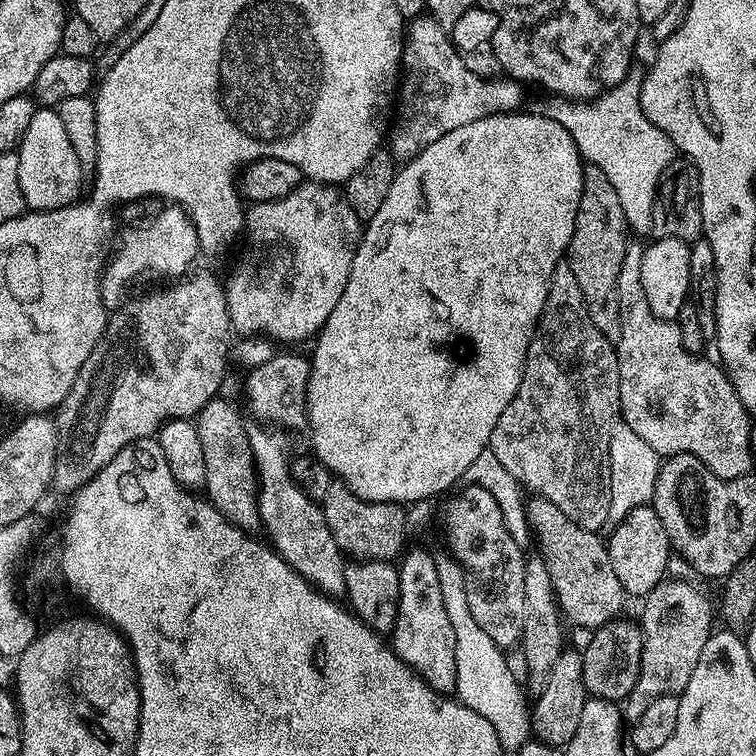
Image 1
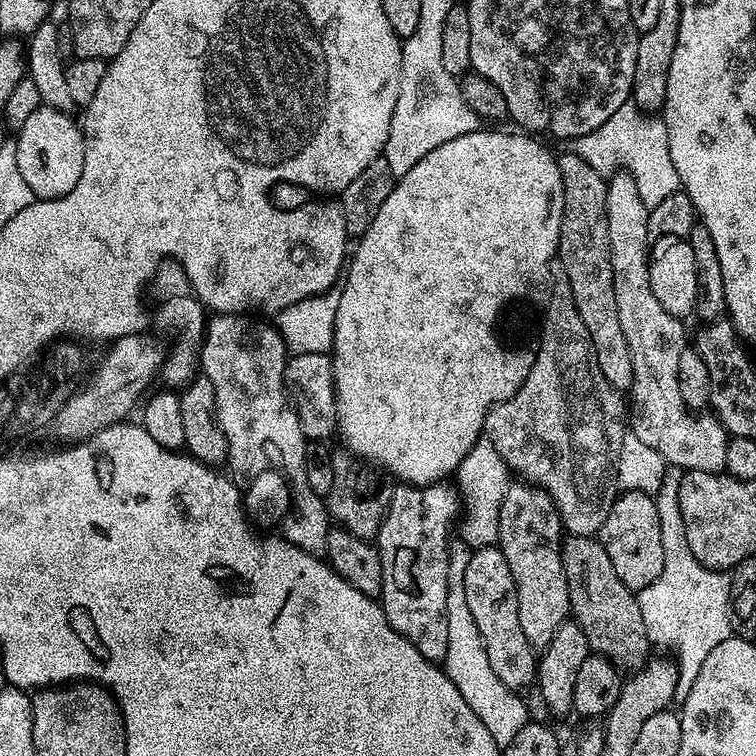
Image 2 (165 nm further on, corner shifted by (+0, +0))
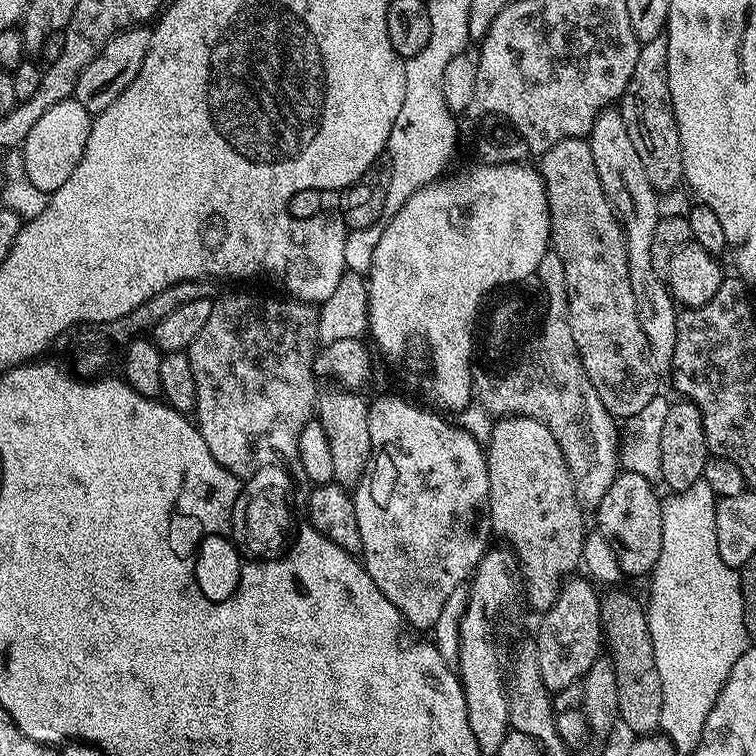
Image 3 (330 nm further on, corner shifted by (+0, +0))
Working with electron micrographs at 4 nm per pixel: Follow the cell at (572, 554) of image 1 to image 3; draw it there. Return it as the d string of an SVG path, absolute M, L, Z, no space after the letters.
M608 590L603 593L600 602L600 626L607 655L616 667L619 723L625 724L636 736L651 736L660 732L662 722L662 677L658 675L658 662L654 662L654 642L648 629L648 614L645 605L641 601L639 604L630 593L616 591L620 590Z

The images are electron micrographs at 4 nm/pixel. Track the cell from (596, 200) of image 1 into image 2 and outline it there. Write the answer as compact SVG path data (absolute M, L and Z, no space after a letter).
M579 151L559 153L556 161L558 170L562 174L562 194L564 195L558 263L566 270L570 290L574 290L574 306L578 306L578 314L582 314L582 323L590 334L590 342L598 358L598 370L602 370L602 375L606 378L606 382L610 382L610 386L614 386L617 392L624 394L631 389L634 366L632 355L626 346L626 334L622 334L622 322L618 322L618 302L614 302L614 270L610 266L610 226L606 226L608 182L601 172L594 170L594 166L586 162L586 158L580 156Z

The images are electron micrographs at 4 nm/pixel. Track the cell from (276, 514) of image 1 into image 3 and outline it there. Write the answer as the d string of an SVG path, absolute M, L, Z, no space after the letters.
M224 292L216 296L206 326L198 330L198 338L194 338L186 350L196 387L194 424L206 446L210 446L210 454L234 475L241 478L249 475L248 452L256 455L257 465L266 465L275 461L275 456L281 456L293 485L304 486L308 479L298 458L298 434L302 434L302 426L313 419L318 408L318 377L314 362L320 344L319 318L313 305L302 300L283 299L251 296L248 292Z

